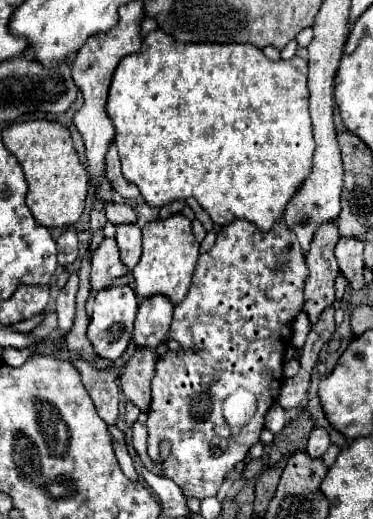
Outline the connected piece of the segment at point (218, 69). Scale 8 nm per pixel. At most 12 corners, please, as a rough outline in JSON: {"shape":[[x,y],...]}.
{"shape":[[150,31],[122,175],[268,231],[312,167],[308,65]]}

